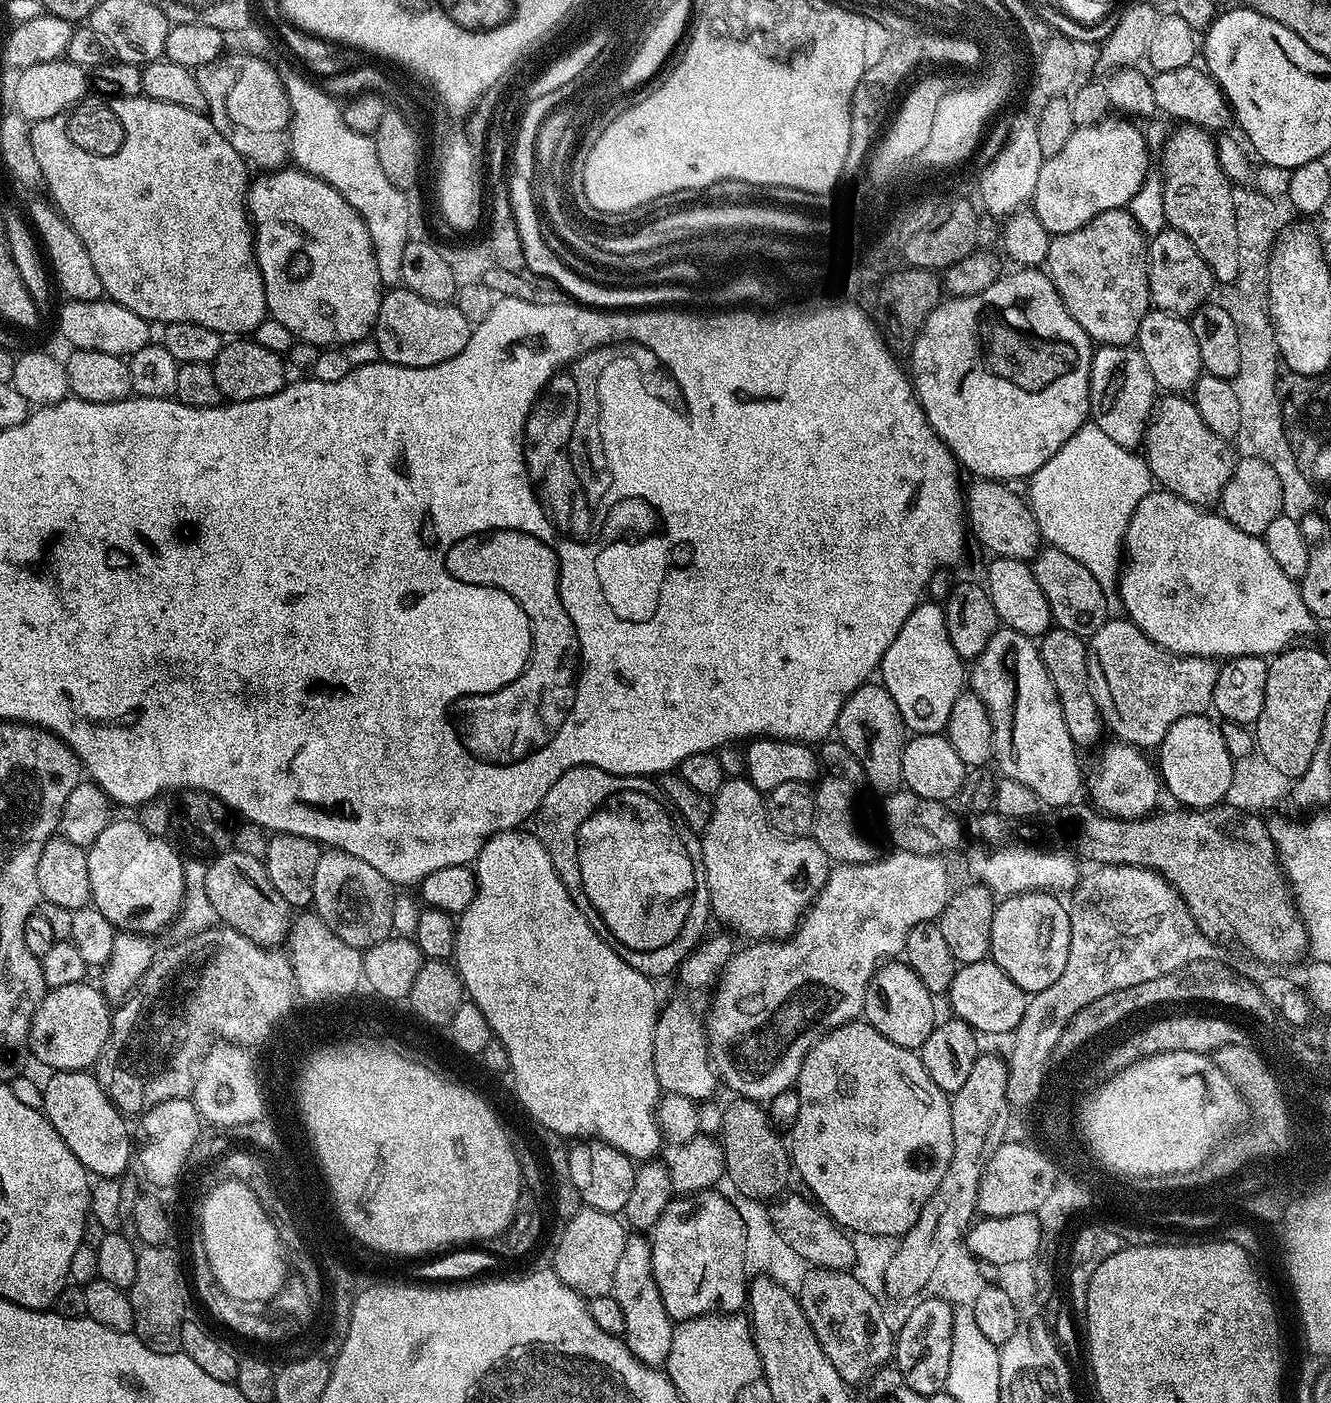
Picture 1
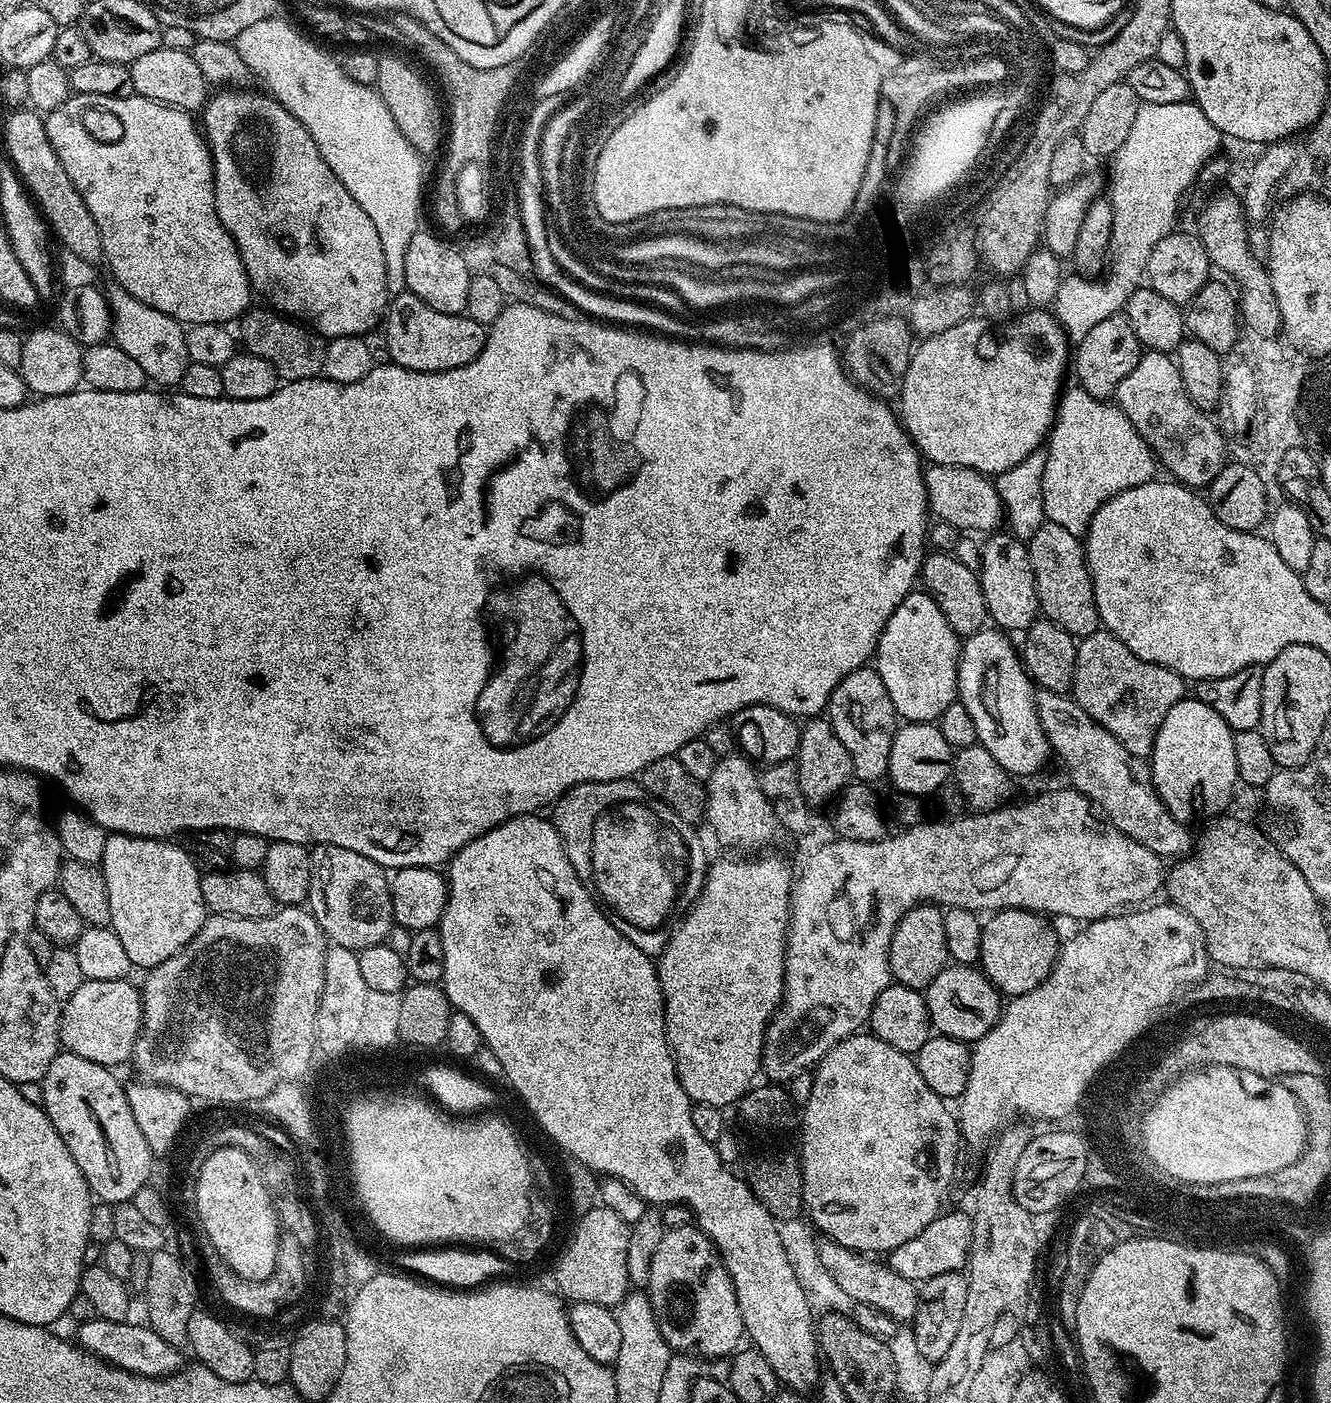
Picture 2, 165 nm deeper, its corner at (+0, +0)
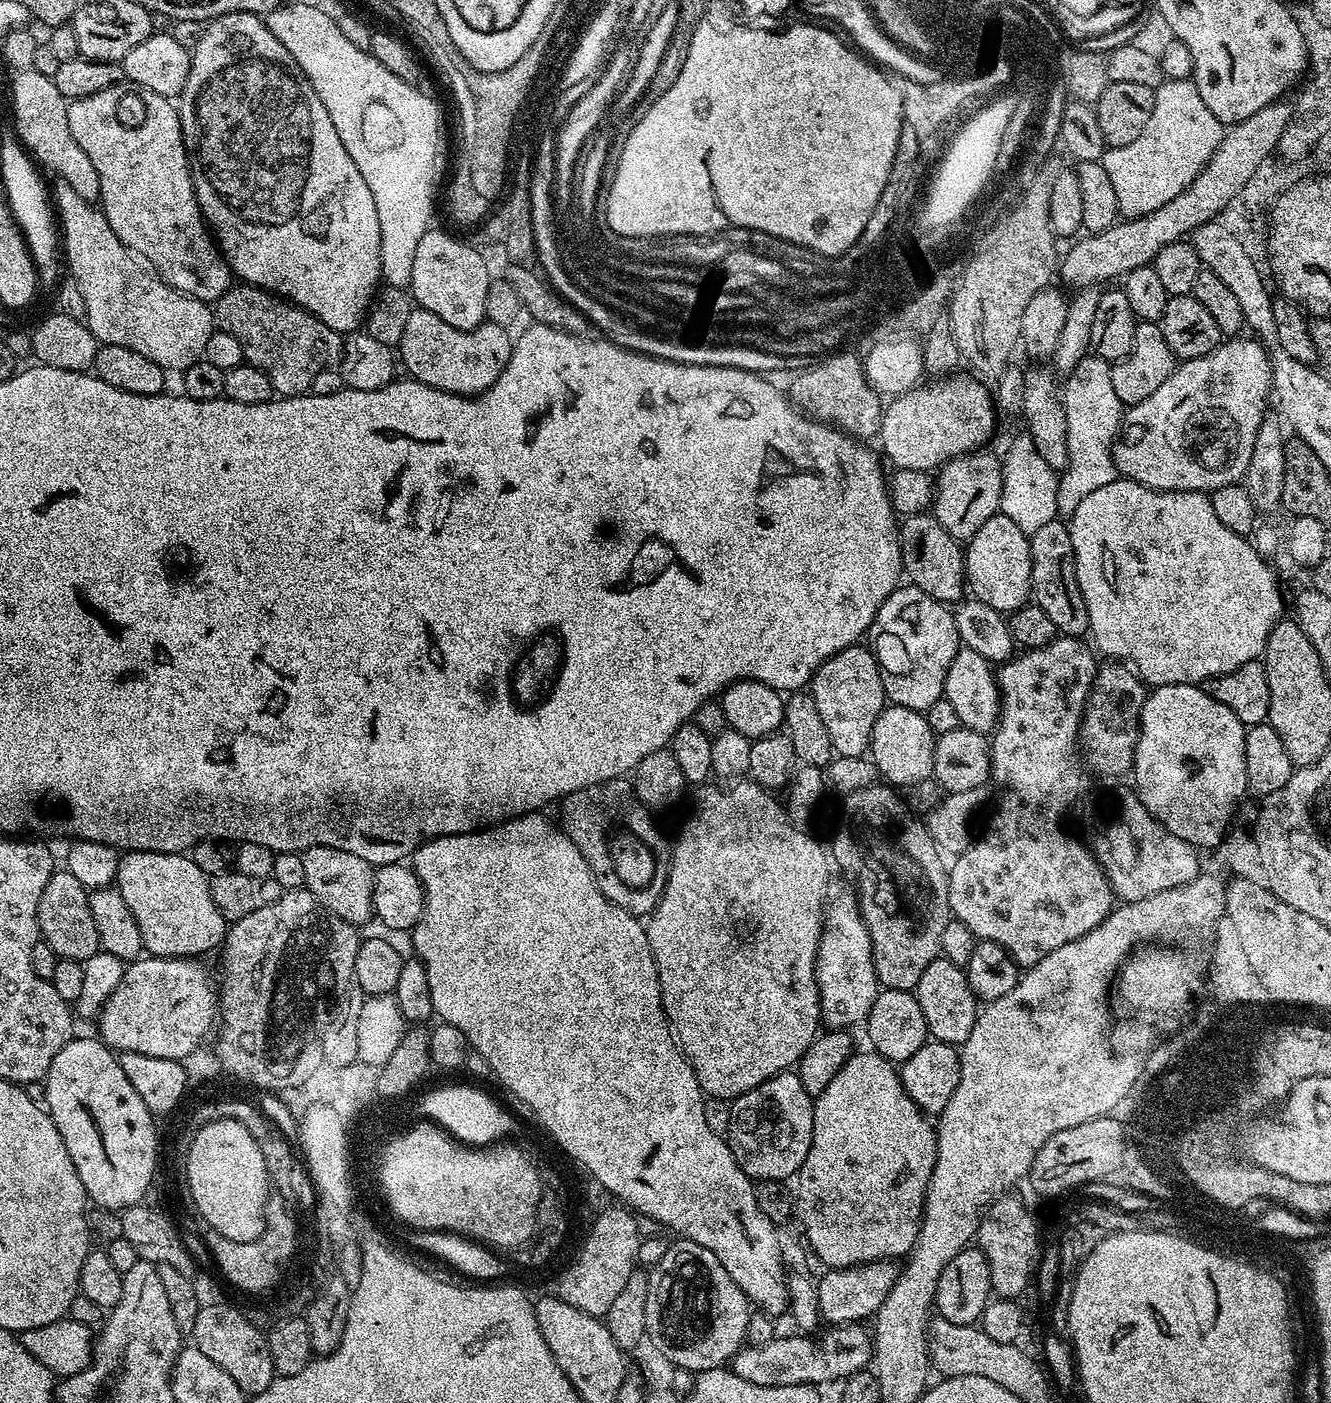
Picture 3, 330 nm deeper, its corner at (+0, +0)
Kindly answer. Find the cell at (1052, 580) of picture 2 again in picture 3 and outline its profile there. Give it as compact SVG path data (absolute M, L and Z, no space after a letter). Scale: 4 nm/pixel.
M1057 518L1046 522L1039 530L1030 533L1030 554L1032 555L1031 599L1054 622L1057 633L1062 636L1083 637L1088 632L1090 614L1086 614L1086 602L1078 586L1076 555L1070 546L1067 523Z

